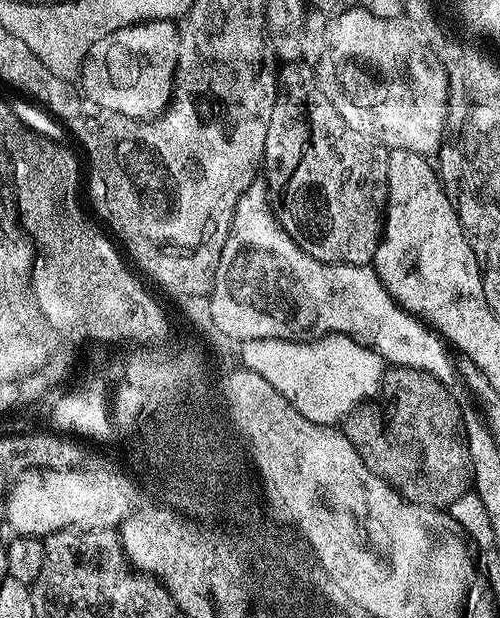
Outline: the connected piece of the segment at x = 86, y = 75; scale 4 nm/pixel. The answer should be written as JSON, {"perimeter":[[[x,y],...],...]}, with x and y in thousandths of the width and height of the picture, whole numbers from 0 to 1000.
{"perimeter":[[[346,34],[282,36],[270,42],[240,45],[208,58],[208,65],[192,65],[192,71],[176,78],[160,115],[162,150],[188,163],[204,181],[218,181],[240,191],[314,193],[338,173],[340,157],[348,152],[348,118],[356,110],[362,65],[358,44]]]}

